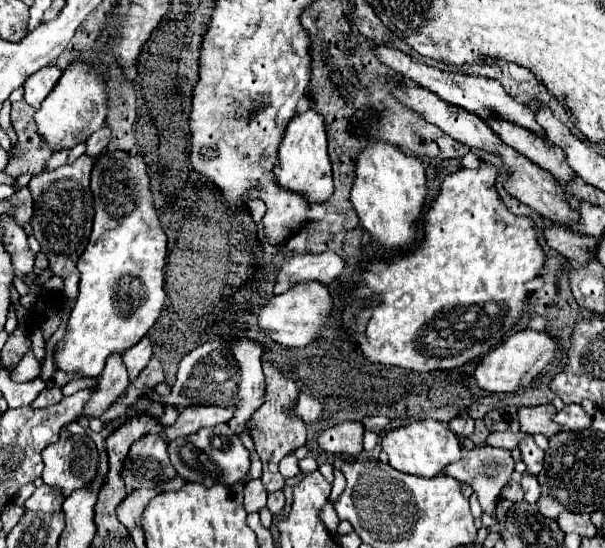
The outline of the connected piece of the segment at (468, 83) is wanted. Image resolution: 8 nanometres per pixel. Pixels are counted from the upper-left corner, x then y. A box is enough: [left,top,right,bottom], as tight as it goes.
[375,47,543,135]

